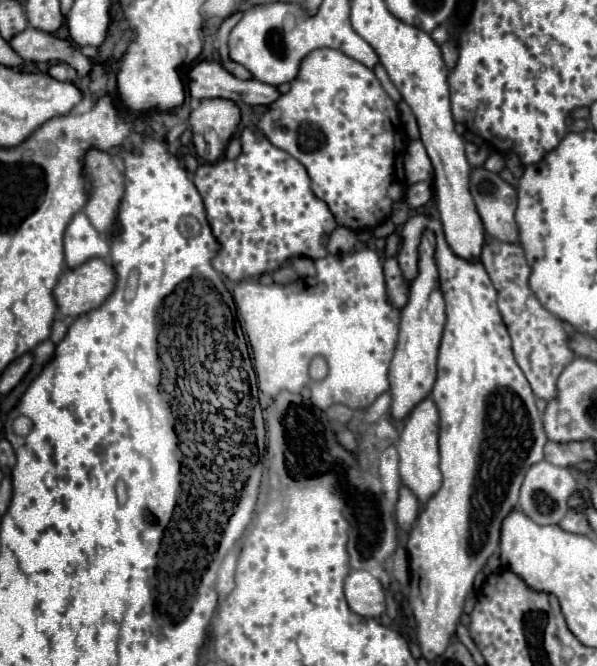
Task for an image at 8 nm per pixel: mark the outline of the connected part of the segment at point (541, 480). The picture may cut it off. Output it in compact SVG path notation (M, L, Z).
M546 460L534 464L524 482L522 482L522 488L520 488L520 510L530 518L534 520L536 524L542 524L542 526L548 526L548 524L558 524L566 512L568 512L568 498L576 492L576 480L574 480L574 474L568 470L568 468L560 468L560 466L554 466L554 464L548 464Z

